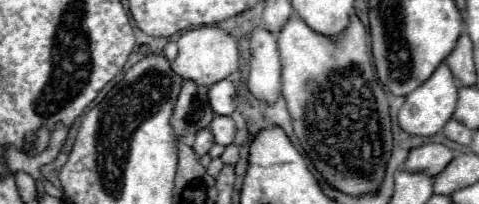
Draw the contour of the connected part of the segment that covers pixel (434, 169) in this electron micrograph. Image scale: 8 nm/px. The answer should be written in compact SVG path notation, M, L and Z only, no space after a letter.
M425 143L421 147L415 147L407 161L405 161L405 169L411 171L419 171L419 173L427 173L427 175L437 175L441 173L449 161L453 159L453 151L441 143Z

